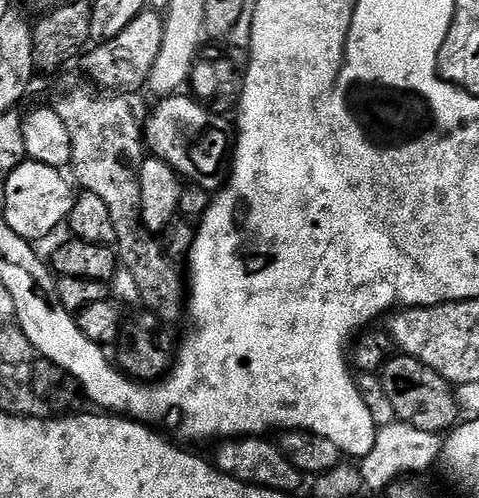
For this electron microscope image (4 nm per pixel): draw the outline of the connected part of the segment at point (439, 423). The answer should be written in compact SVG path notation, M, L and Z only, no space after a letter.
M396 354L388 360L381 373L385 394L393 402L396 421L416 427L417 430L446 433L460 423L459 398L456 389L437 370L417 362L417 358Z

